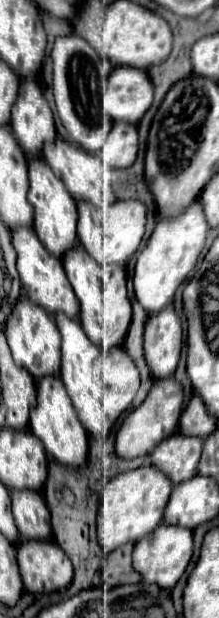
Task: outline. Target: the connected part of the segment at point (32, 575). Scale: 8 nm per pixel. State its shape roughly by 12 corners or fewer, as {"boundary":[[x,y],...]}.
{"boundary":[[21,541],[27,593],[53,593],[73,579],[53,541]]}

